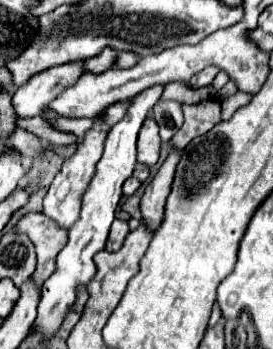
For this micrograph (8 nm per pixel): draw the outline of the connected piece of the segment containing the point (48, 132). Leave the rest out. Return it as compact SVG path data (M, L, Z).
M42 115L32 118L18 118L17 127L34 133L39 138L45 138L50 143L57 145L69 145L77 142L76 136L72 133L65 133L52 128Z

